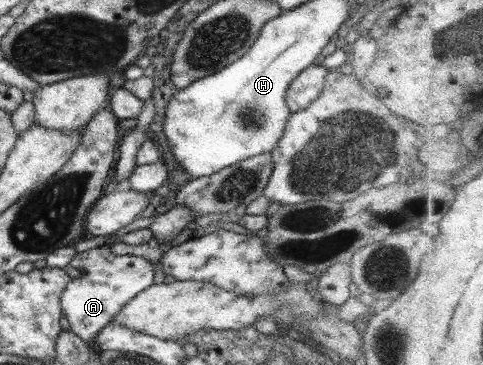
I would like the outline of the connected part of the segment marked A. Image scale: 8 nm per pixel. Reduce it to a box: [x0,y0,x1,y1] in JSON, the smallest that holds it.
[61,246,154,345]

